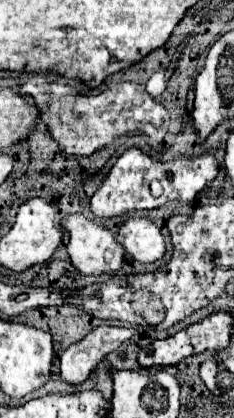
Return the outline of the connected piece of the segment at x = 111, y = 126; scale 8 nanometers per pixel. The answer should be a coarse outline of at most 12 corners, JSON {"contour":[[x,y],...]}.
{"contour":[[32,77],[50,135],[90,157],[122,135],[162,145],[168,111],[144,85],[98,95]]}

